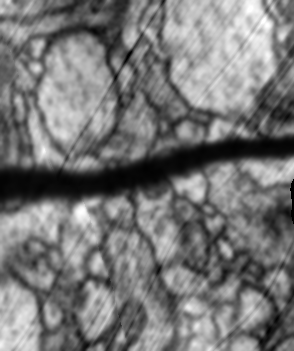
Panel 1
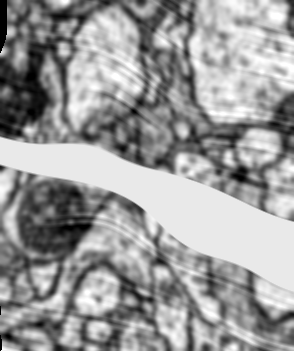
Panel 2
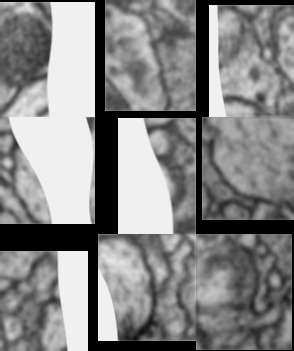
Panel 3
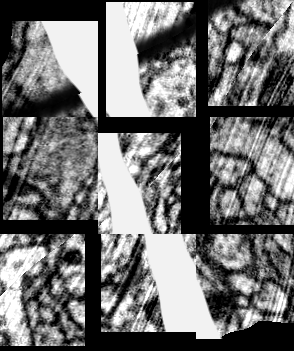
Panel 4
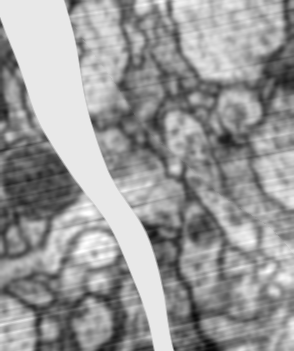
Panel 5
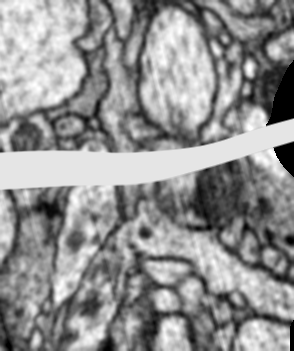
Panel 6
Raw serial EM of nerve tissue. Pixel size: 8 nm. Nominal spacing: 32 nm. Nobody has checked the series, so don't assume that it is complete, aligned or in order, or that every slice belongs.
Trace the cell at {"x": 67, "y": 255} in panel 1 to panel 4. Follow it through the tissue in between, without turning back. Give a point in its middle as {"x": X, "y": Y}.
{"x": 250, "y": 189}

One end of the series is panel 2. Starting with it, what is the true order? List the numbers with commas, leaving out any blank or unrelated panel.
2, 5, 1, 3, 6, 4

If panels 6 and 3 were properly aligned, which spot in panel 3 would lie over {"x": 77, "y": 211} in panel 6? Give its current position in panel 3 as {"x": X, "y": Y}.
{"x": 134, "y": 40}

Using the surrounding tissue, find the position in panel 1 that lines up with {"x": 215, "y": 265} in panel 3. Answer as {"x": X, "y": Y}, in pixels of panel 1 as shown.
{"x": 167, "y": 222}

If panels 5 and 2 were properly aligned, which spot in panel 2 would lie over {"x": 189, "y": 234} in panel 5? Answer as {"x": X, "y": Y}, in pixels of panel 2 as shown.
{"x": 161, "y": 296}

